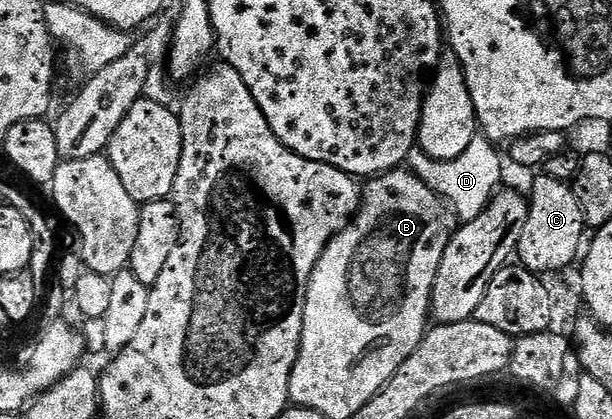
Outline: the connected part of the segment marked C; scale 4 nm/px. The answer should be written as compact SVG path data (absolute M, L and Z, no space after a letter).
M539 175L531 185L531 193L529 192L525 231L521 231L517 250L518 264L526 267L530 273L540 275L567 269L574 263L575 256L577 261L584 248L583 233L585 234L585 222L574 188L568 182Z

